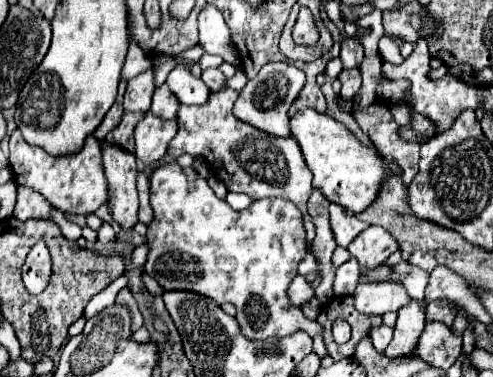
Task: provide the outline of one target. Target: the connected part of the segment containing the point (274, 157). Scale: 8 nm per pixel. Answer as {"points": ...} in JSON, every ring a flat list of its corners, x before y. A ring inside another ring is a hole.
{"points":[[219,89,211,93,207,103,203,105,179,105,179,131,169,143,169,153,173,157,179,157,183,153,203,157,203,161,209,165,211,175,223,181,225,187,233,193,245,193,253,199,283,197,293,201,303,213,307,245,311,245,315,239,315,225,307,213,307,199,313,193,311,171,303,161,297,141,293,137,273,137,243,121,237,121,237,117,231,113,235,97,237,91]]}

